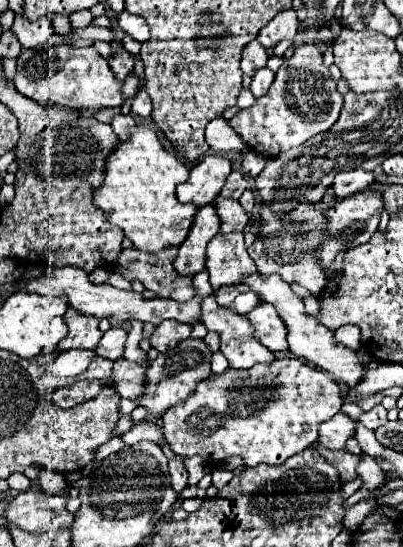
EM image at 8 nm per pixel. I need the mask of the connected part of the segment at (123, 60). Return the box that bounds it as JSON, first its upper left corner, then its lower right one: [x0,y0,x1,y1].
[108,44,134,82]

